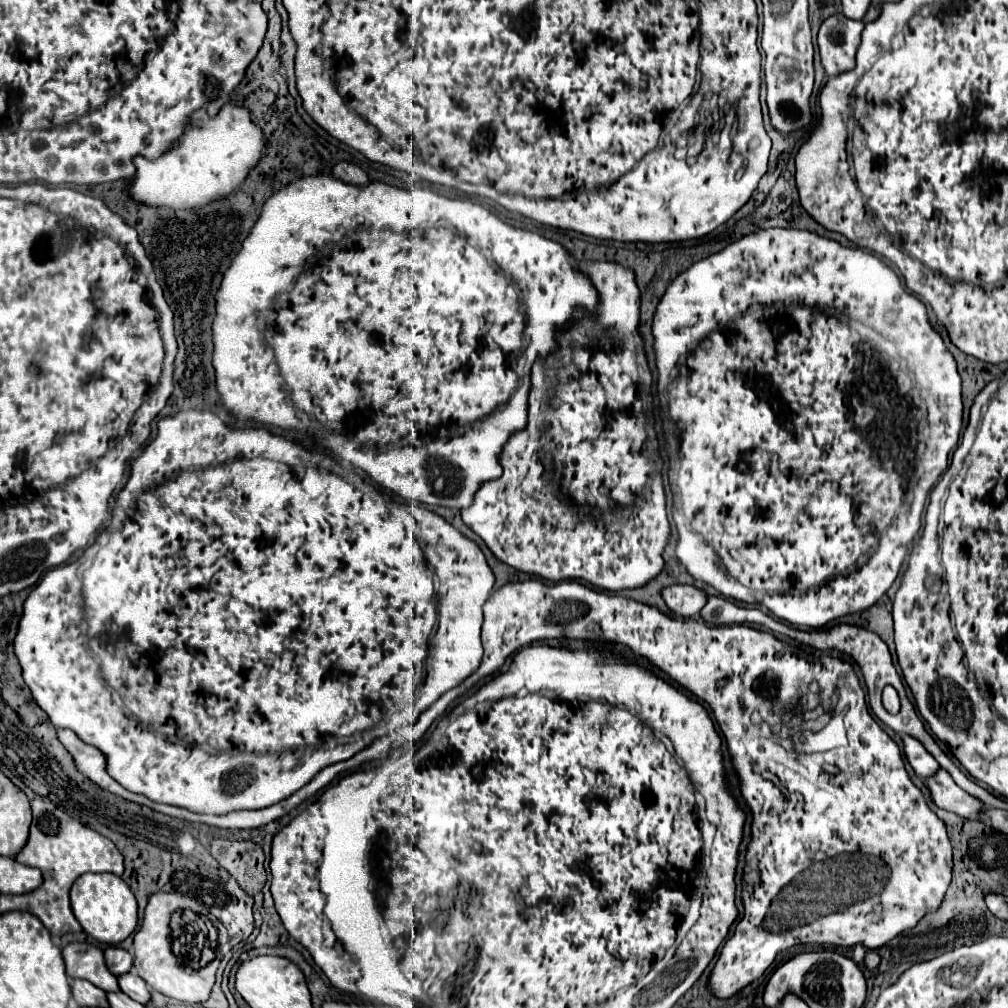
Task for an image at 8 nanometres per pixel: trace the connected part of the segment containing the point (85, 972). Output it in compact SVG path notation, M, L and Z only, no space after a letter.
M70 943L62 949L62 955L66 961L68 977L86 979L104 991L118 989L116 977L108 971L100 947L90 943Z

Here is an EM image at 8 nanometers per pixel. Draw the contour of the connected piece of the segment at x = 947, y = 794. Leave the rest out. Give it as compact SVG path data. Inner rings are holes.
M944 769L936 771L932 779L924 779L924 785L930 791L930 797L936 807L952 811L960 817L978 817L986 809L984 803L962 791Z

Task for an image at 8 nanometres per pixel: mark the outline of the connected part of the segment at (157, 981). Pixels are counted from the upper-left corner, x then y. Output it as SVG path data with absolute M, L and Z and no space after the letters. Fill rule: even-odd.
M154 893L148 899L144 921L134 935L134 969L154 991L166 997L196 1005L196 1003L204 1003L210 997L214 975L222 959L218 955L218 943L214 941L214 933L224 933L224 929L218 923L218 919L212 917L208 911L208 965L202 969L192 969L188 965L182 965L170 947L170 915L176 909L186 909L186 903L188 903L188 897L180 893Z

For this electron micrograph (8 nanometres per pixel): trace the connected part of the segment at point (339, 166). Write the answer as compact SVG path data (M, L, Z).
M340 161L340 163L336 163L336 165L332 167L332 173L334 173L338 179L342 179L344 183L352 183L352 185L364 185L364 183L368 183L368 175L366 175L358 165L354 165L354 163L350 163L350 161Z

